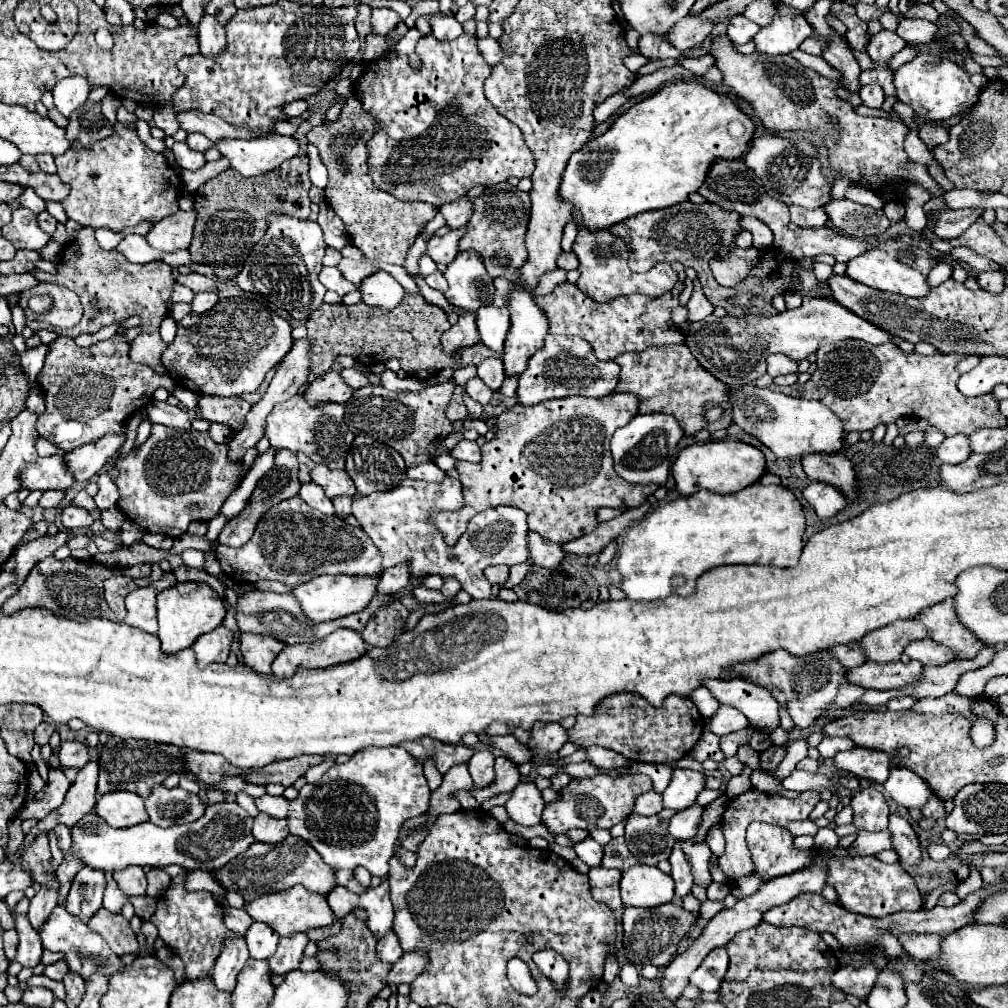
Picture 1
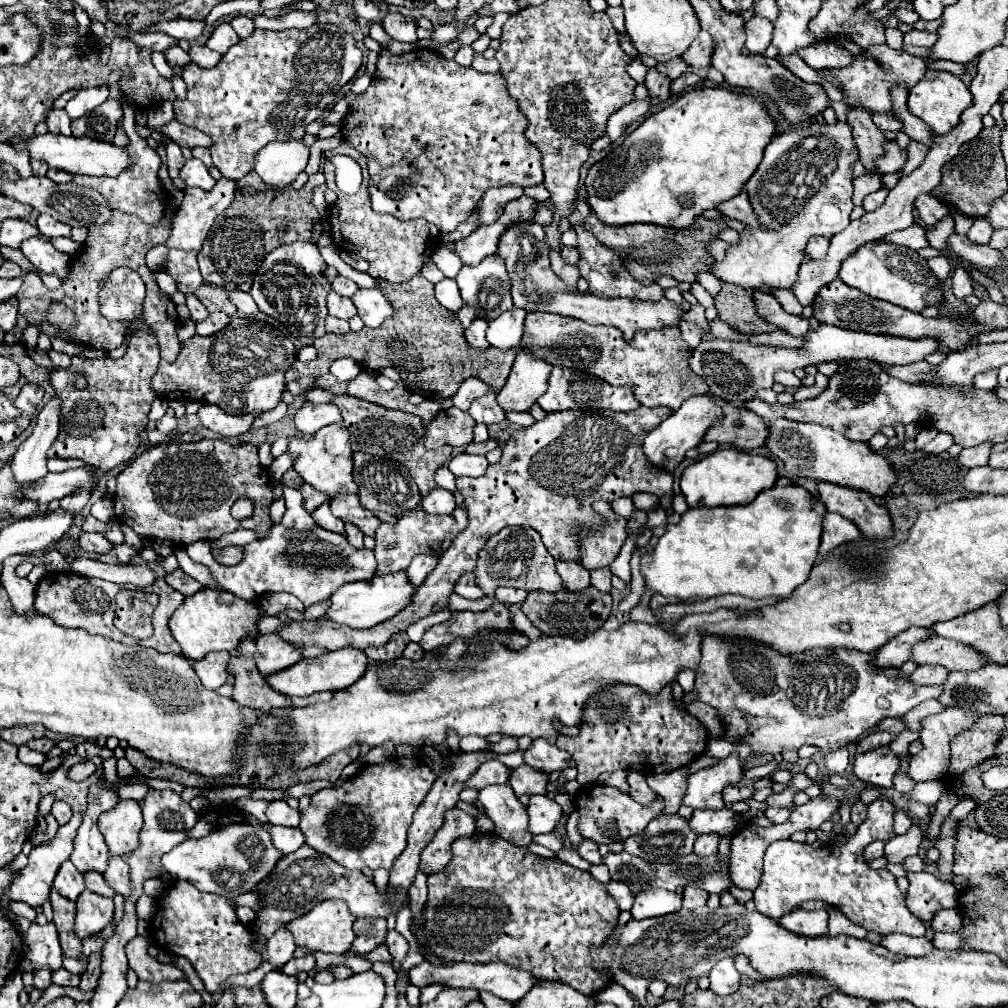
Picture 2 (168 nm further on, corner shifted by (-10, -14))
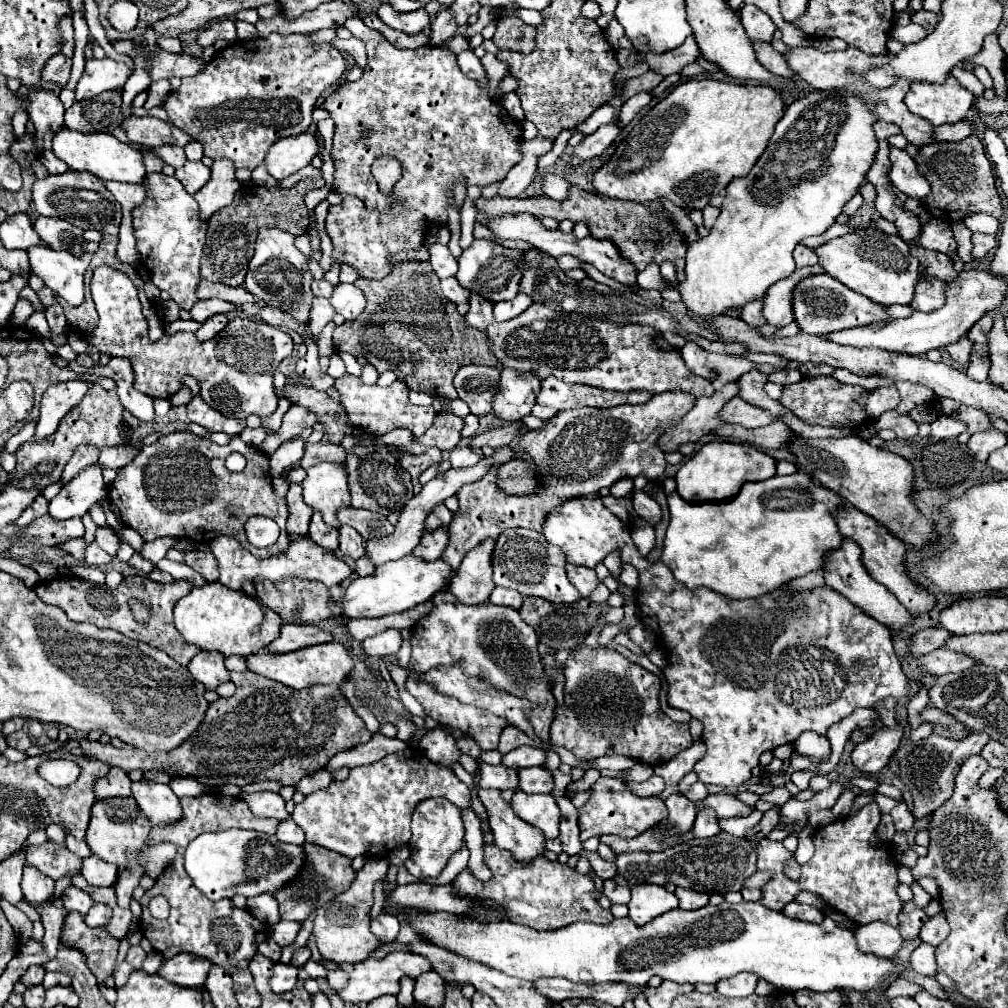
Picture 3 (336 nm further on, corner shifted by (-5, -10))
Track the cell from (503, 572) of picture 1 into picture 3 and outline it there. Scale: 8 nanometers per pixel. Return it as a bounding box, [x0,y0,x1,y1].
[489,586,523,608]

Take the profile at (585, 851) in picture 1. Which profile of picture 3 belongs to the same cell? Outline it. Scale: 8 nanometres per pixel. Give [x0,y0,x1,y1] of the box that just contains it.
[555,796,583,856]

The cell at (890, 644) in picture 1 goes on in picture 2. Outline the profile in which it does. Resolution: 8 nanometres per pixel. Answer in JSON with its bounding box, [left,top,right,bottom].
[912,636,988,670]

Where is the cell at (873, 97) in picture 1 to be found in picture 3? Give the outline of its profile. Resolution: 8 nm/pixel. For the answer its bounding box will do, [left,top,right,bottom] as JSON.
[873,120,901,140]

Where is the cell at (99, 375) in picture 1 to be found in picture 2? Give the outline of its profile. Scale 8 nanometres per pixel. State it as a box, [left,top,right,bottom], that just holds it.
[48,330,160,472]

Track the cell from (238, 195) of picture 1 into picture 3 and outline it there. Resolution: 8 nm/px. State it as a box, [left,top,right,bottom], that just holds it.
[201,176,325,286]

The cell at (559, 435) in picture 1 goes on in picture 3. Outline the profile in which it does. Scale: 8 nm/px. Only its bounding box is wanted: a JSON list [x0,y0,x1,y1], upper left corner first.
[441,392,695,572]

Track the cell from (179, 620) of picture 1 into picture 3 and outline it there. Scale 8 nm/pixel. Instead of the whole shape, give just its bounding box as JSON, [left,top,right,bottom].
[173,582,281,656]

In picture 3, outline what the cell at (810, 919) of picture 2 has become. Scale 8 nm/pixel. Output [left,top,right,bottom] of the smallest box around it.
[781,902,825,924]

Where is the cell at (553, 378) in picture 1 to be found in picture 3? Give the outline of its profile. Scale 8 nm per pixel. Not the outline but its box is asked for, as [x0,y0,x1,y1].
[537,376,651,410]

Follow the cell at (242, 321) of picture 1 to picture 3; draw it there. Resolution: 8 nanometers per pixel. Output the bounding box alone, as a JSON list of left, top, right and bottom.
[87,266,293,418]

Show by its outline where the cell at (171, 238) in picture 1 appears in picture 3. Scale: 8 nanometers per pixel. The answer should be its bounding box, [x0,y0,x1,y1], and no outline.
[193,160,239,220]

